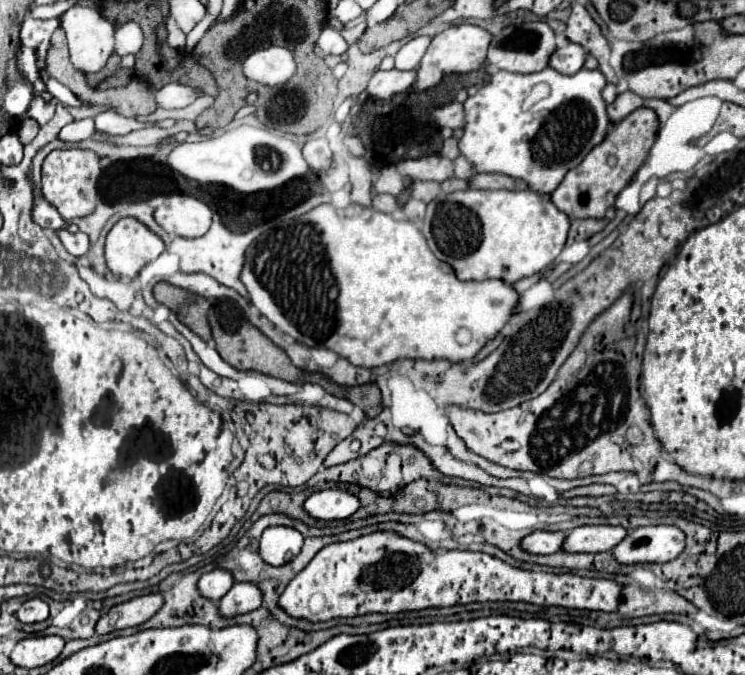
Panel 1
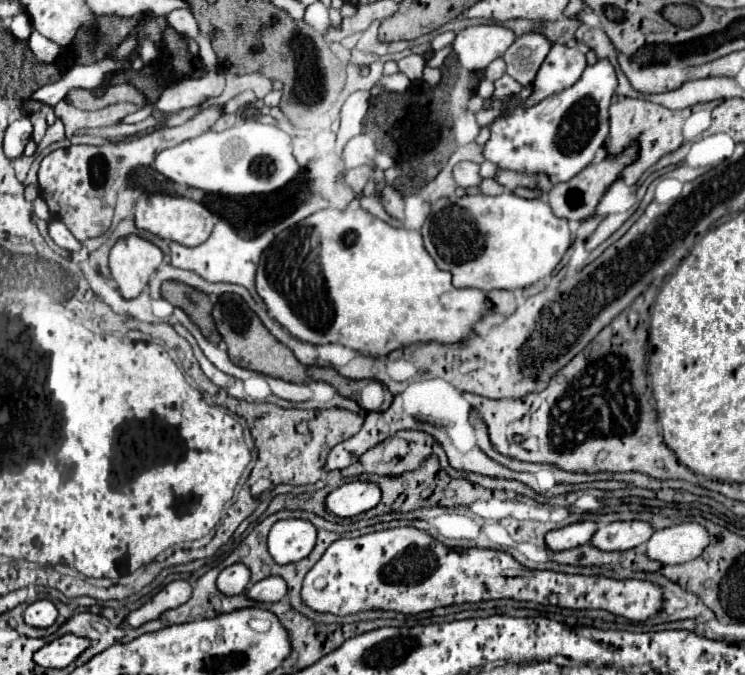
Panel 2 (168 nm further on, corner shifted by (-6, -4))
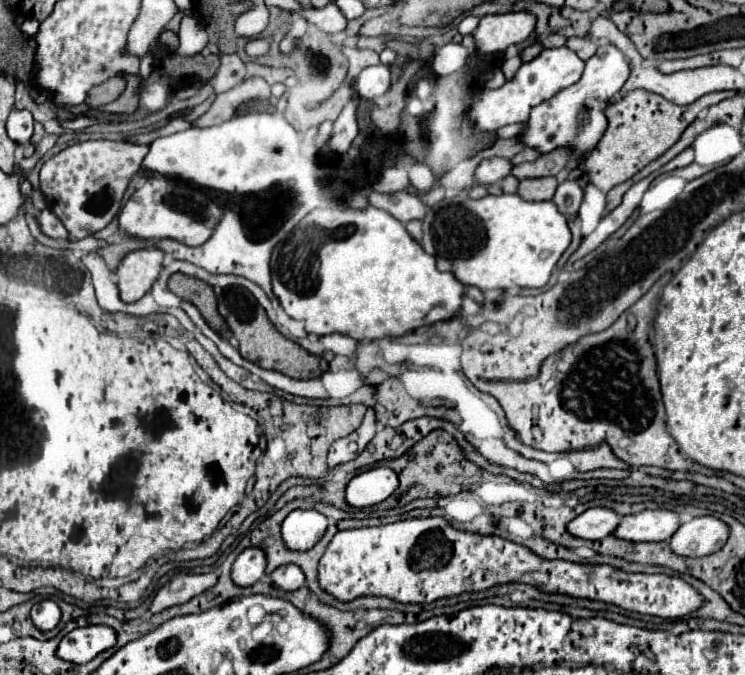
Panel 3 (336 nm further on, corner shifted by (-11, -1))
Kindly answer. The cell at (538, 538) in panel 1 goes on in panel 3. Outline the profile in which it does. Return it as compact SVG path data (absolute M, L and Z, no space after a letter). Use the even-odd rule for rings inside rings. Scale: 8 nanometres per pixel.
M593 507L593 509L587 509L585 513L581 513L579 517L575 517L567 529L575 537L599 541L599 539L611 535L617 529L619 521L621 521L621 515L617 515L613 509Z

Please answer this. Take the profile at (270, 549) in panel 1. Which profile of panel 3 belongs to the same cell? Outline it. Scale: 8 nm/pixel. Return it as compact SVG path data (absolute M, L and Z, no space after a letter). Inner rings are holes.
M315 509L291 511L283 521L283 541L293 551L311 549L327 531L327 517Z

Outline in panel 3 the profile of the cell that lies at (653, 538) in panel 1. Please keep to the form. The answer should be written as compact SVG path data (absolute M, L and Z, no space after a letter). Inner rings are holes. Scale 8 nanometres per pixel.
M693 517L669 539L671 549L683 557L703 557L719 551L727 541L727 523L717 517Z

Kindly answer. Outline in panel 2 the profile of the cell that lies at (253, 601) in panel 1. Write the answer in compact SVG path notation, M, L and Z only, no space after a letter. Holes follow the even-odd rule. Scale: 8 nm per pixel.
M280 576L264 578L244 590L244 596L254 602L278 602L286 596L286 584Z

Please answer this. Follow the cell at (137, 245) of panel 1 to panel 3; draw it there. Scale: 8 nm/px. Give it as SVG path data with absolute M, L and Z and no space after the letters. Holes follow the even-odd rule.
M155 247L127 253L117 269L121 301L133 303L141 299L157 281L161 263L163 263L163 251Z

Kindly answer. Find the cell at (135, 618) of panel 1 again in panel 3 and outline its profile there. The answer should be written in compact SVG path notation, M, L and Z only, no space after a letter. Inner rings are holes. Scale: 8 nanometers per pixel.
M179 573L173 577L171 583L163 585L153 603L151 603L151 613L161 613L167 607L187 603L195 595L201 595L209 587L217 583L217 573L201 573L201 575L189 575L189 573Z

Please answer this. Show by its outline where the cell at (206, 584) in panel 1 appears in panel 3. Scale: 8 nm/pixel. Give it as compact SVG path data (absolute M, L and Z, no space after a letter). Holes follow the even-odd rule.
M249 547L245 549L233 565L233 573L231 579L239 585L239 587L249 587L255 581L259 581L265 573L267 567L267 559L265 559L265 551L259 547Z

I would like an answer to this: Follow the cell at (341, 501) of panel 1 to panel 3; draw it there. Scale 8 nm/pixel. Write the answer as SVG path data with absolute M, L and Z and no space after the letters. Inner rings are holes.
M373 467L355 475L347 485L347 501L353 507L369 507L385 501L399 487L399 477L389 467Z

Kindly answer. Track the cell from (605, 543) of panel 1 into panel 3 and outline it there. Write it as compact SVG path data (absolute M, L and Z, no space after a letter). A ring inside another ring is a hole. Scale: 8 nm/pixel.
M647 509L643 513L627 515L615 529L615 537L627 541L667 541L679 529L681 515L669 509Z

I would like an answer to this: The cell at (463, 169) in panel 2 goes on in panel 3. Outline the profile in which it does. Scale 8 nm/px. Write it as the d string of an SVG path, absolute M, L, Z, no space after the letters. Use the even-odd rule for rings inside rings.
M493 157L493 159L485 159L481 161L481 165L475 171L475 181L481 185L489 185L489 183L497 183L501 179L505 179L513 169L513 163L509 159L503 157Z

